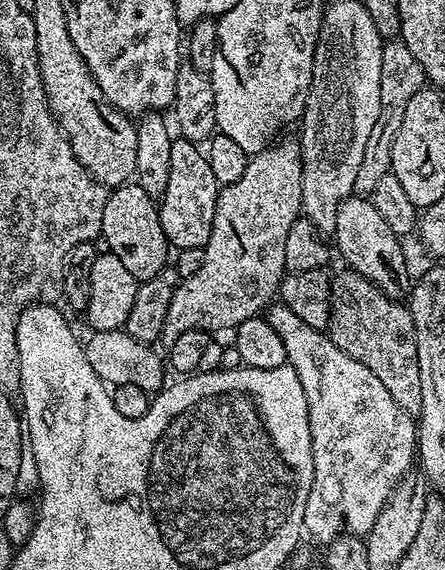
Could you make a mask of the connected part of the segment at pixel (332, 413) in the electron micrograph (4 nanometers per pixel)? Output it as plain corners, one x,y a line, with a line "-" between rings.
282,304
269,305
266,317
270,328
282,336
282,344
286,344
287,365
298,372
302,392
306,392
314,452
314,480
306,500
303,533
321,544
333,542
340,534
367,536
396,485
405,481
407,474
404,473
414,466
417,419
398,408
394,396
386,392
386,384
382,384
382,380
378,380
366,364
358,364
358,360
346,356
346,352
342,352
342,348
338,348
338,344
334,344
325,331
310,328
310,324
298,320
298,316

